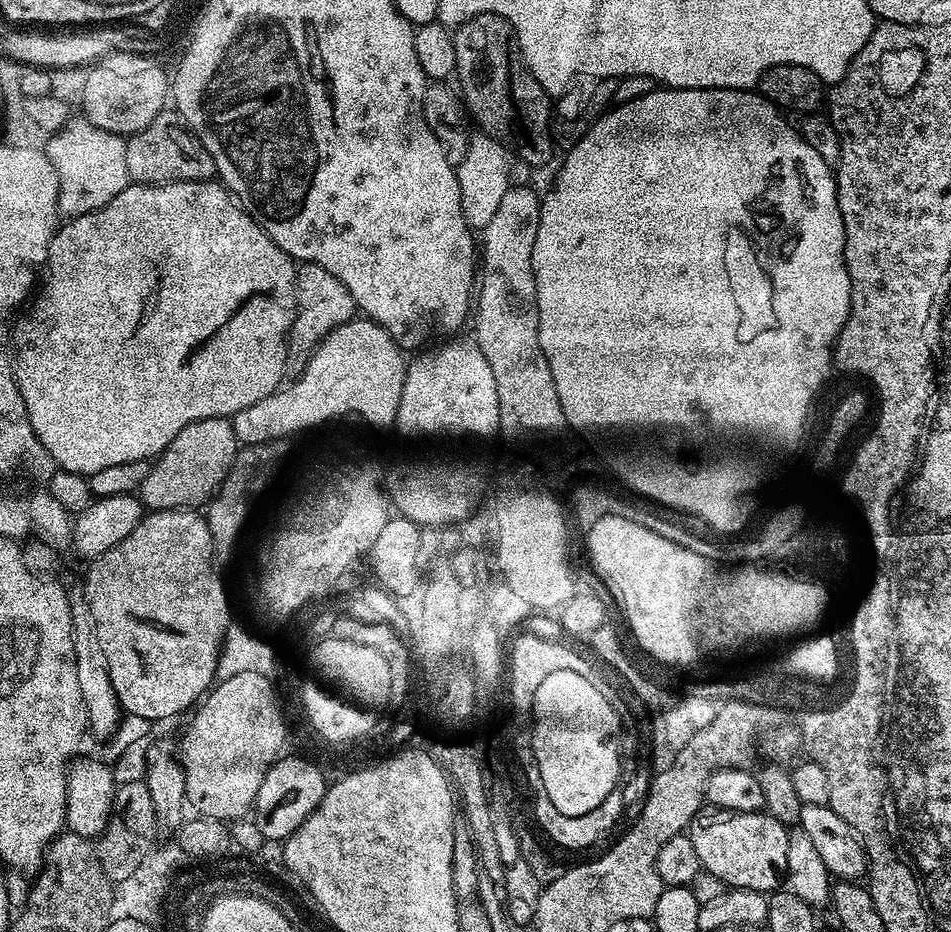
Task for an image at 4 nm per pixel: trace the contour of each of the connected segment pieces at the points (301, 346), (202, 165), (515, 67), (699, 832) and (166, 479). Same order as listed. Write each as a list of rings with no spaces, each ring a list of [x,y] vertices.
[[[301,263],[296,270],[296,317],[286,341],[286,364],[289,369],[303,368],[305,360],[312,355],[312,349],[330,330],[345,324],[357,315],[358,309],[350,290],[317,264]]]
[[[172,110],[157,111],[148,126],[127,137],[124,159],[129,181],[138,184],[167,184],[170,180],[211,180],[216,176],[214,158],[210,158],[188,125]]]
[[[487,12],[459,25],[454,32],[454,54],[454,76],[460,79],[458,91],[471,119],[476,119],[487,135],[509,149],[521,148],[520,156],[526,163],[546,163],[552,156],[548,119],[553,119],[554,104],[520,57],[508,21]]]
[[[733,812],[715,820],[712,816],[701,814],[688,825],[686,835],[694,842],[701,869],[714,878],[722,878],[729,888],[754,890],[771,894],[785,883],[786,842],[789,829],[780,820],[762,812]]]
[[[215,416],[190,422],[188,426],[178,430],[164,452],[151,461],[146,478],[138,489],[140,503],[153,512],[171,508],[195,509],[207,505],[227,476],[237,451],[238,441],[231,419]]]

